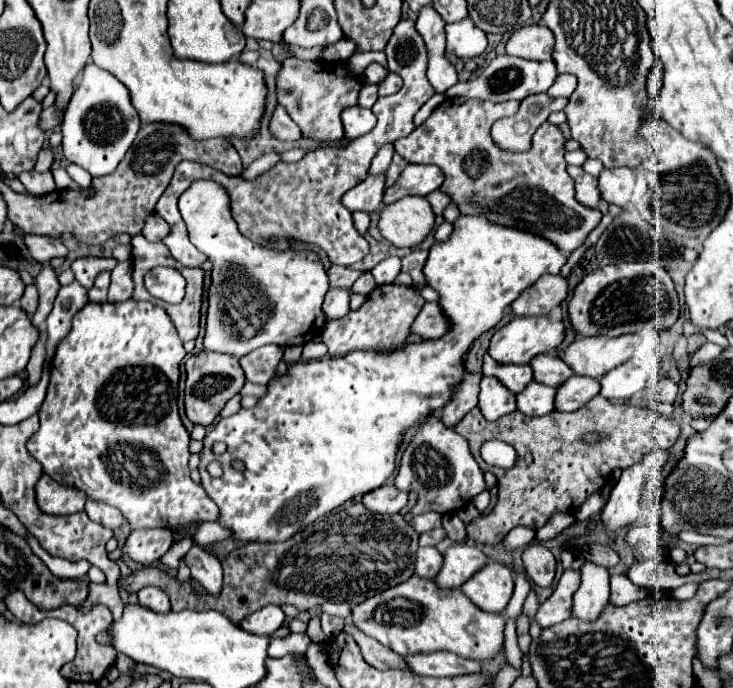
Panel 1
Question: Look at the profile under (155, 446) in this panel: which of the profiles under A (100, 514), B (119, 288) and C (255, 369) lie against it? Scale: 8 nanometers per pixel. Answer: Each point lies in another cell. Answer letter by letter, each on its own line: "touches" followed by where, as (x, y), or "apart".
A: touches (108, 504)
B: touches (119, 302)
C: apart

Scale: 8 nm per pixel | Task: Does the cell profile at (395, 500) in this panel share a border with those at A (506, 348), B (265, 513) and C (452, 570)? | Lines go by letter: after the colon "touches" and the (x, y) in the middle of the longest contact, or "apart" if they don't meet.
A: apart
B: touches (374, 489)
C: apart

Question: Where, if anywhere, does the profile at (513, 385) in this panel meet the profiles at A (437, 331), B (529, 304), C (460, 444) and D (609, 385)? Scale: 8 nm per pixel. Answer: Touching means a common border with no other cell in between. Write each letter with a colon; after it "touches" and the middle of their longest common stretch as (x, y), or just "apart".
A: apart
B: apart
C: apart
D: apart

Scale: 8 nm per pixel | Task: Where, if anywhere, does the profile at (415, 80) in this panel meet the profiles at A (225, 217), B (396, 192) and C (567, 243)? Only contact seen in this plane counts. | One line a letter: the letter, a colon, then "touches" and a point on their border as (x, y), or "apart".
A: touches (232, 218)
B: apart
C: touches (405, 136)

